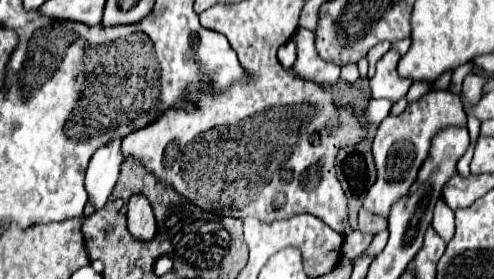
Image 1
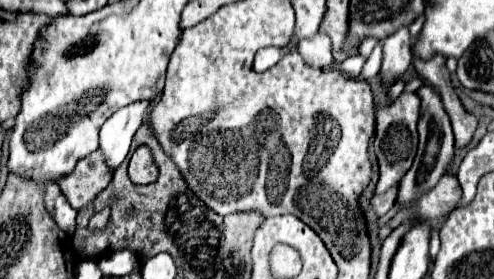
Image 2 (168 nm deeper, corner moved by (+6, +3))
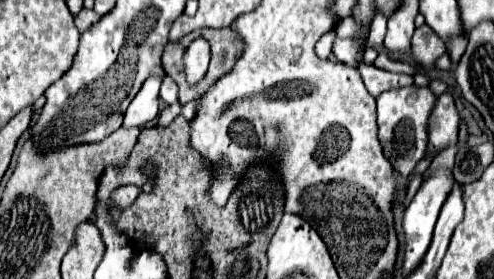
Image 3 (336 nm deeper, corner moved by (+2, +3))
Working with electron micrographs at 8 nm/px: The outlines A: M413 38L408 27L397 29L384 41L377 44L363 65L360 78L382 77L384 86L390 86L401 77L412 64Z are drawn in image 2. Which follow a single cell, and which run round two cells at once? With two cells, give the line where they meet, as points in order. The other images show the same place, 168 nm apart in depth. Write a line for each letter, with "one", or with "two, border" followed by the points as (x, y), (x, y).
A: two, border (381, 42), (381, 58), (379, 74)

